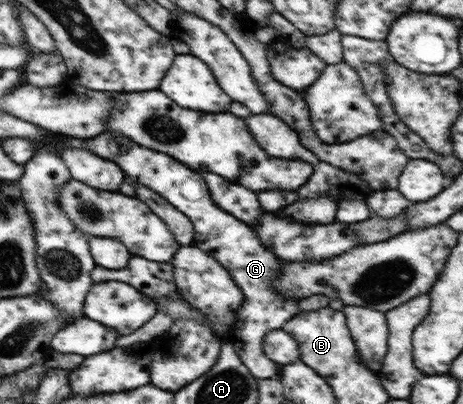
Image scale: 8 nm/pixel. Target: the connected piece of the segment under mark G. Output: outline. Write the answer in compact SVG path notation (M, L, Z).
M105 131L93 139L87 139L83 143L83 147L103 159L115 161L135 183L155 189L155 192L167 198L167 201L170 201L175 209L181 210L190 218L194 227L195 240L193 243L199 249L210 253L220 265L225 266L242 289L243 294L246 295L247 303L242 306L242 309L239 309L239 311L243 311L245 319L238 321L239 325L235 325L233 333L229 335L229 341L235 345L235 349L239 349L239 353L243 353L243 361L247 361L245 365L247 369L251 369L251 375L259 381L273 377L278 378L281 365L269 357L265 357L263 337L269 331L281 329L291 317L295 317L299 313L297 303L300 303L300 299L283 297L275 291L275 281L279 279L279 271L287 263L281 261L273 251L265 249L249 225L245 225L243 221L225 213L211 201L210 189L203 180L203 173L192 170L190 166L186 166L183 162L177 161L165 153L143 149L141 145L133 143L131 137L119 135L119 133L111 135Z

